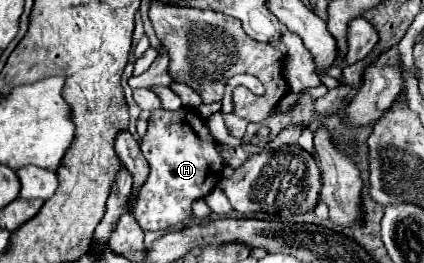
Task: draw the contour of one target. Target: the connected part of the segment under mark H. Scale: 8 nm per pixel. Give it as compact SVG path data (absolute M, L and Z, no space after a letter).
M186 108L178 112L154 110L148 132L142 138L142 152L150 164L150 176L138 198L134 200L134 196L130 196L130 200L134 202L134 218L144 232L168 230L170 226L190 220L192 202L214 190L226 168L206 122Z

